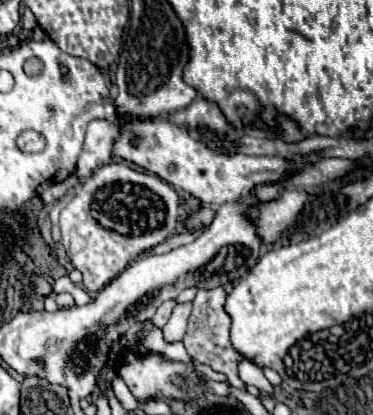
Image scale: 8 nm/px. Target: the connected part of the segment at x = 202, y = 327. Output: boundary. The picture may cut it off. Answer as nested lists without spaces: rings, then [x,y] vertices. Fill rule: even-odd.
[[[215,288],[215,290],[199,290],[197,296],[193,298],[193,312],[189,316],[189,328],[185,332],[185,338],[183,338],[183,344],[187,348],[187,352],[211,366],[215,372],[221,372],[227,376],[227,380],[237,386],[237,388],[243,388],[243,382],[239,380],[239,374],[237,374],[237,364],[239,364],[239,354],[237,350],[231,346],[231,340],[229,340],[229,328],[231,328],[231,318],[229,314],[225,312],[225,298],[227,298],[227,292],[223,288]]]

